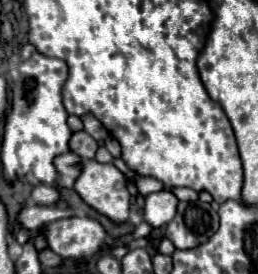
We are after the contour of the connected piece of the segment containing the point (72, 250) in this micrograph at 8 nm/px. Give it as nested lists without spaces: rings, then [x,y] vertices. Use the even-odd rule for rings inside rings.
[[[65,218],[45,226],[49,248],[61,258],[95,256],[105,242],[105,228],[89,218]]]

